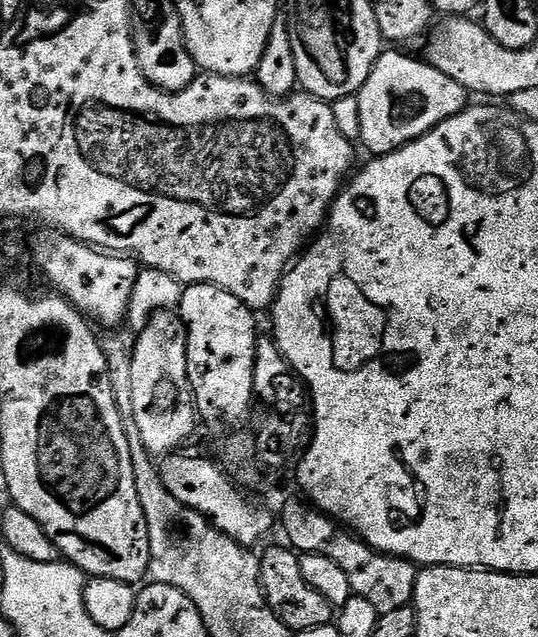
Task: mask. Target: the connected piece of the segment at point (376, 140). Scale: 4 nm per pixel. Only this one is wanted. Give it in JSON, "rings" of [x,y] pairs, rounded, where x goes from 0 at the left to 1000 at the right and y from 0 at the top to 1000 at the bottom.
{"rings":[[[710,82],[669,146],[662,148],[671,201],[667,221],[688,234],[688,242],[734,237],[866,170],[868,141],[796,94],[781,94],[753,83]]]}

